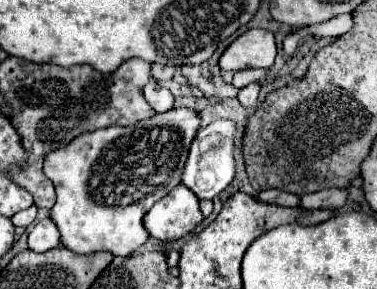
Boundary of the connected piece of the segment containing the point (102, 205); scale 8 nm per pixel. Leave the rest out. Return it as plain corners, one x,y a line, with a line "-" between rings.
172,108
142,124
82,134
66,148
50,152
44,160
44,174
56,186
58,200
50,218
62,234
62,246
76,254
106,250
114,256
130,256
140,248
150,236
142,218
160,196
182,182
182,164
198,126
200,118
194,110

